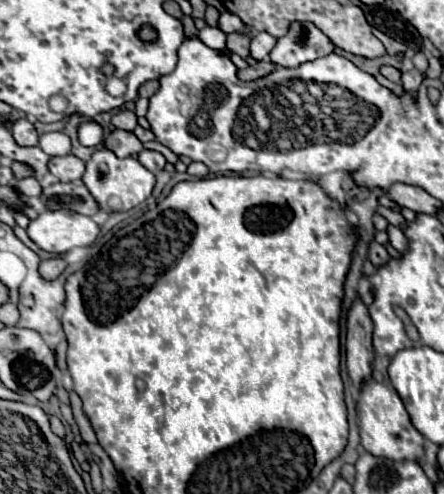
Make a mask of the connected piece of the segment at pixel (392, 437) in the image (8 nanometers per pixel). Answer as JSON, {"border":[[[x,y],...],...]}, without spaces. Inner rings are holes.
{"border":[[[369,378],[365,386],[361,388],[361,398],[359,398],[359,434],[361,434],[361,444],[363,448],[381,458],[389,458],[395,462],[405,462],[405,460],[419,460],[423,456],[423,444],[425,438],[423,434],[413,426],[409,412],[399,398],[399,394],[381,382],[375,382]]]}

